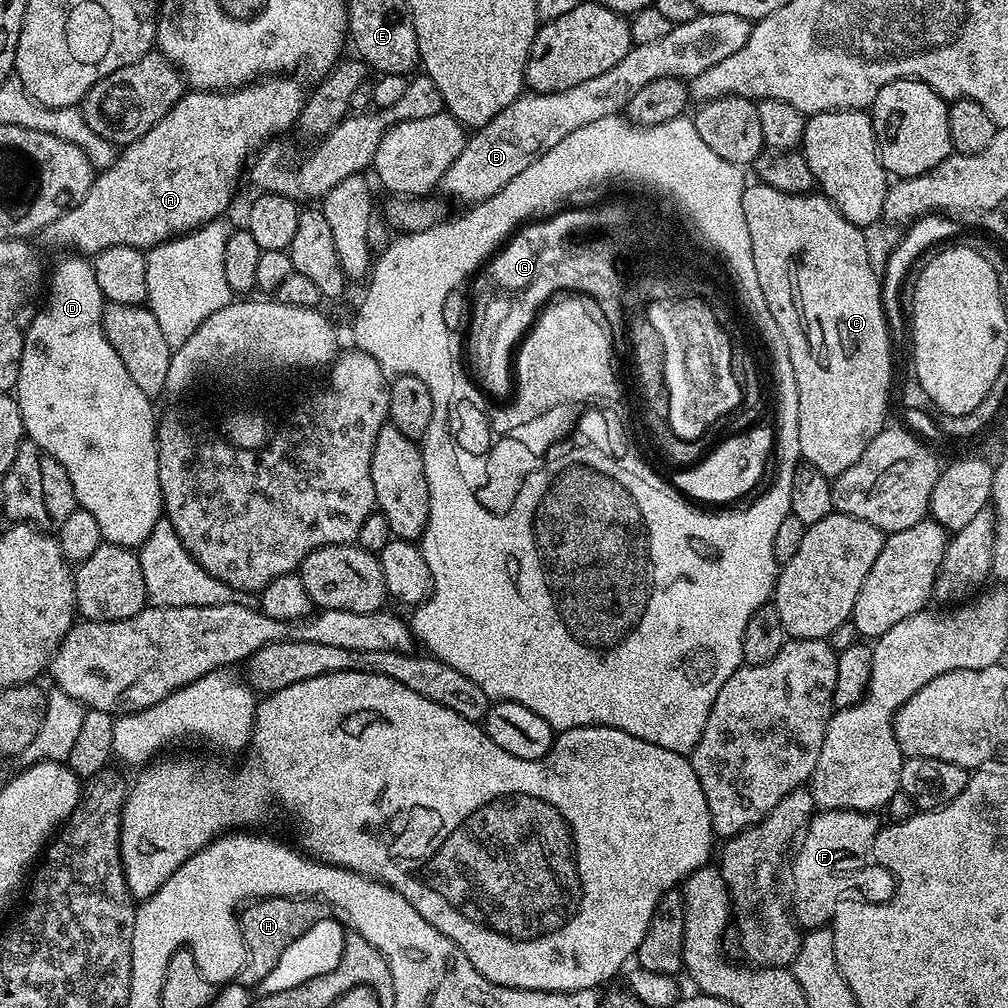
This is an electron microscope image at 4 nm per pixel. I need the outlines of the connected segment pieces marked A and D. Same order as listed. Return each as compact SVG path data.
M273 74L254 80L242 88L218 92L185 91L180 101L154 127L146 130L146 134L142 134L142 138L138 138L133 144L125 144L119 149L118 155L112 161L112 165L103 169L93 179L86 198L82 198L82 202L75 204L69 212L64 212L57 220L50 222L50 226L44 228L42 239L48 244L69 244L72 247L69 249L75 250L85 257L92 258L95 257L97 252L106 250L110 246L130 246L141 250L154 248L158 244L166 243L173 236L191 232L194 228L201 228L202 225L209 224L211 220L221 219L225 215L224 211L232 204L232 195L236 192L236 183L239 182L240 175L243 172L245 175L246 165L249 163L250 158L255 157L256 153L273 138L279 137L276 136L279 132L286 131L288 127L291 129L295 125L296 119L300 117L300 111L306 99L306 88L303 88L298 81L292 79L296 78L288 74Z
M80 254L68 255L72 256L57 262L56 269L52 272L52 281L49 279L46 284L46 299L33 318L32 325L28 328L22 346L22 358L18 366L18 382L14 395L18 402L18 410L22 414L27 439L42 446L42 450L46 450L46 454L53 456L62 466L62 470L66 470L66 474L70 478L70 486L74 486L77 505L85 508L90 514L94 514L94 518L98 521L101 541L136 550L146 542L146 538L150 538L150 530L154 530L154 526L162 519L164 510L164 499L158 482L158 446L156 445L158 415L156 416L155 410L152 409L153 401L146 394L142 394L142 390L138 390L134 378L130 378L126 366L122 366L122 358L118 358L114 346L110 346L110 342L104 336L102 318L106 301L102 290L98 290L98 278L94 278L92 260Z

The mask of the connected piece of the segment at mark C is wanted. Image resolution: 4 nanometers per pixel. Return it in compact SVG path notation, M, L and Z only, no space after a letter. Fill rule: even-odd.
M759 182L747 185L742 194L742 218L746 218L746 230L750 230L750 250L754 250L754 270L758 274L758 282L762 285L762 294L766 298L766 306L770 306L770 314L774 314L774 322L778 322L778 330L782 330L782 338L786 338L786 350L790 354L790 366L794 366L794 382L798 386L798 434L795 443L800 443L798 452L809 465L816 468L827 478L842 474L842 470L850 470L858 458L862 458L862 450L870 446L870 442L884 427L888 416L888 387L892 384L892 345L894 340L889 333L888 320L884 316L883 298L881 296L881 277L872 269L872 260L868 257L868 244L864 241L865 233L856 224L851 224L838 211L827 196L823 194L786 194L782 190L774 190L774 186L766 186Z

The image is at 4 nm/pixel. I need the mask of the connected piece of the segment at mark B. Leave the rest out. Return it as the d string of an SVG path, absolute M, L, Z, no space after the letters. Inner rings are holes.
M698 14L690 22L673 26L670 34L658 41L647 46L635 45L626 58L618 62L618 66L610 66L610 70L606 70L606 74L598 74L598 78L578 82L578 86L570 86L570 90L561 92L525 91L517 100L510 102L506 110L494 114L486 126L469 135L462 154L454 158L454 166L446 170L439 187L444 188L446 195L465 200L465 205L481 204L486 198L498 194L510 178L522 174L522 170L546 154L546 150L554 150L566 134L574 134L574 130L590 126L590 122L598 122L598 118L621 115L630 98L634 98L646 82L667 76L691 78L702 74L702 70L710 70L710 66L718 66L718 62L746 46L752 26L753 21L738 14Z

